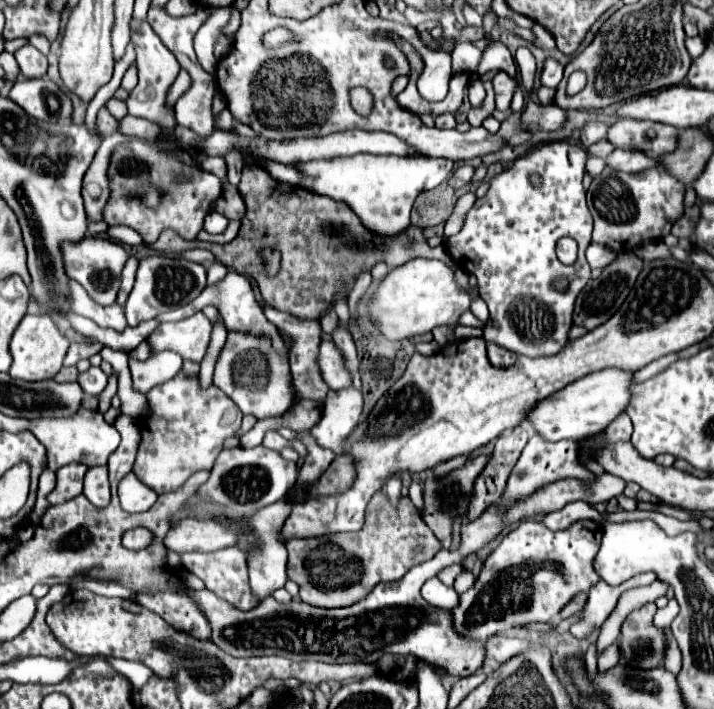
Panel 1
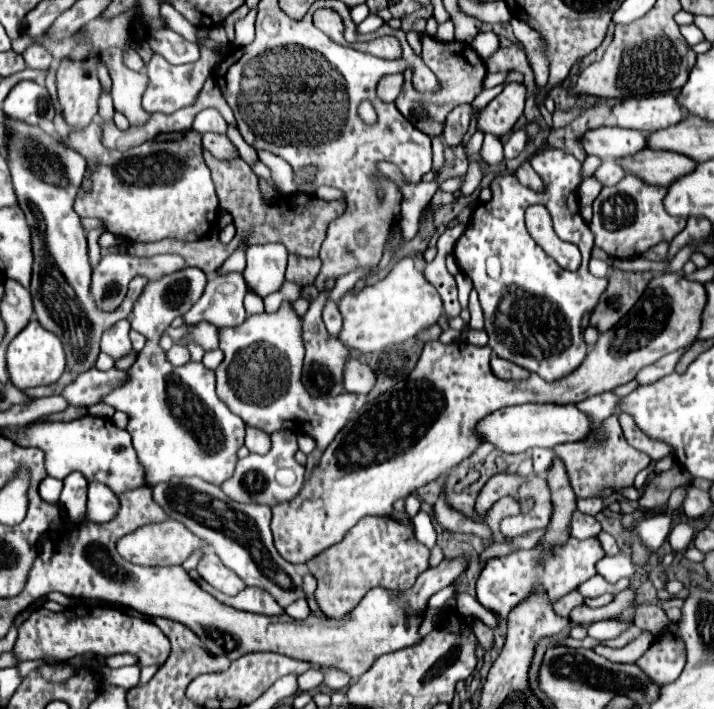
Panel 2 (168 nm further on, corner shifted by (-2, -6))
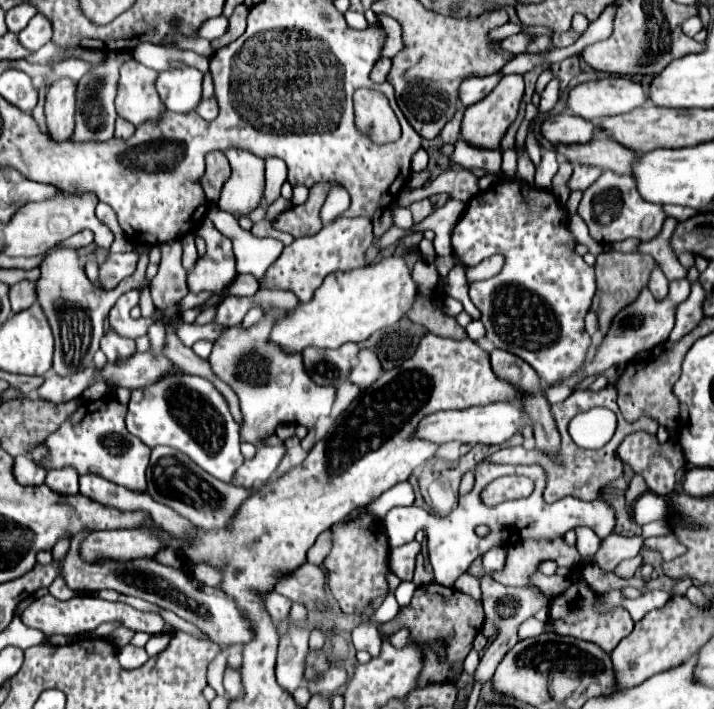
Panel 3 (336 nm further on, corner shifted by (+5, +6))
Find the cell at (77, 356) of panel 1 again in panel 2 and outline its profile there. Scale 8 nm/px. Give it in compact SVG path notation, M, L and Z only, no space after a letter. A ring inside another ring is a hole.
M174 344L172 350L168 350L168 360L174 364L174 366L182 366L190 360L190 352L184 348L184 346L178 346Z

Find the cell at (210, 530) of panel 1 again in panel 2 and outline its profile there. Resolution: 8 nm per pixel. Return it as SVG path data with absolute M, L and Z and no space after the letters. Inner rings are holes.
M164 520L164 524L148 524L144 528L138 528L136 532L130 532L128 536L122 536L116 542L116 550L120 552L120 556L140 566L176 566L182 564L198 548L206 548L206 542L188 532L188 528L184 528L184 524L176 520Z

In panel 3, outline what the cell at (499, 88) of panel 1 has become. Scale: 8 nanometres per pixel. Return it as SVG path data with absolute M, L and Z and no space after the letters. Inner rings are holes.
M511 74L511 76L503 76L501 82L489 92L489 96L485 96L483 100L479 100L477 104L469 106L465 110L463 122L461 122L461 136L463 140L467 140L473 146L479 148L499 148L501 138L505 136L509 124L515 120L519 104L521 104L521 96L523 96L523 76L521 74Z

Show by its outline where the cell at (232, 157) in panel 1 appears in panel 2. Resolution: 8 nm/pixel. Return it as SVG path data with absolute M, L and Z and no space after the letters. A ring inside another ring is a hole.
M204 110L196 116L194 120L194 130L198 132L218 132L224 134L226 132L226 120L220 116L218 110Z

